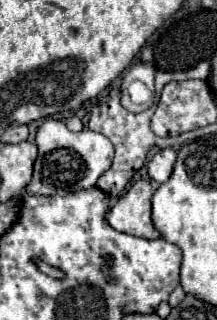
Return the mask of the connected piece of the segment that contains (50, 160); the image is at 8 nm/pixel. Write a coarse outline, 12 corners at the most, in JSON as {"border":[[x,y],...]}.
{"border":[[60,119],[36,133],[30,195],[94,187],[112,165],[108,137]]}

